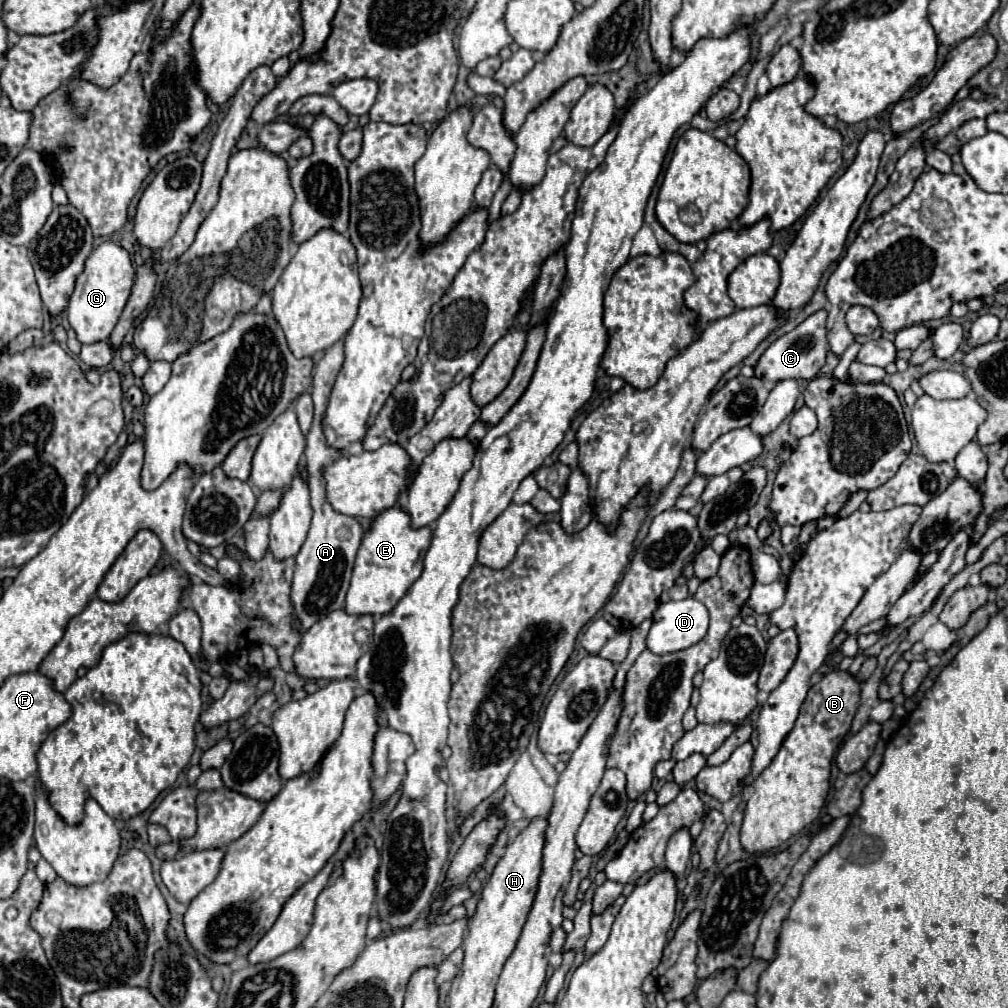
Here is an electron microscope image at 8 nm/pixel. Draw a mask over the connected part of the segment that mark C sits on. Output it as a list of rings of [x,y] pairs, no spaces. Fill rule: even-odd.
[[[821,309],[821,311],[813,313],[811,317],[807,317],[793,331],[781,335],[775,343],[771,343],[755,365],[755,377],[763,379],[763,381],[773,381],[773,383],[783,381],[783,379],[811,381],[819,373],[819,369],[825,365],[825,357],[829,351],[825,319],[827,319],[827,311]]]

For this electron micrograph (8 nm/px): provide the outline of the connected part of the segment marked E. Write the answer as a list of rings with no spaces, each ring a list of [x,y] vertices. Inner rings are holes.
[[[389,507],[377,515],[371,531],[363,537],[357,551],[351,587],[345,601],[345,613],[349,615],[373,615],[381,617],[397,605],[397,601],[409,591],[413,581],[421,575],[423,557],[431,543],[431,529],[413,529],[409,515],[399,507]]]

